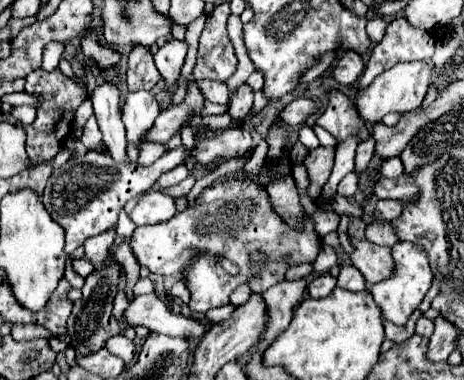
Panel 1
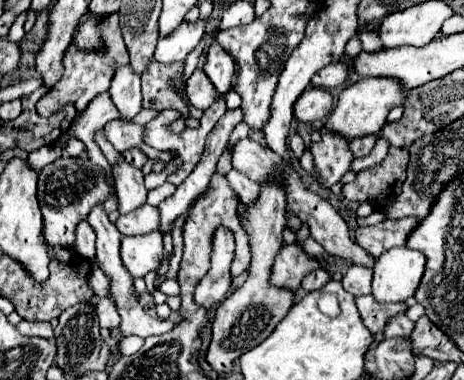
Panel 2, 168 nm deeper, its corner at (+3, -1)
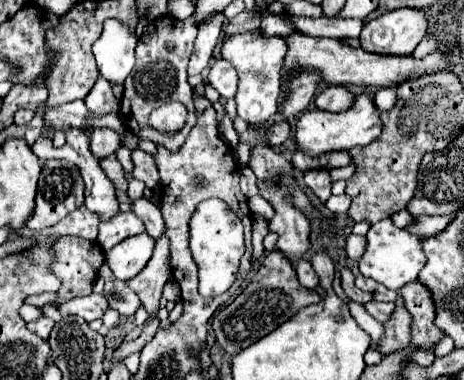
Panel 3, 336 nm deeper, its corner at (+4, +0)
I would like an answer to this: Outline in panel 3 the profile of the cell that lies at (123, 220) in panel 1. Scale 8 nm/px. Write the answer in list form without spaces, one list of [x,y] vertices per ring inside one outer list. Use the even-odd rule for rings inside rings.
[[[143,196],[143,198],[131,202],[131,212],[137,214],[143,220],[143,224],[147,228],[147,234],[151,234],[155,240],[163,234],[165,222],[163,222],[163,216],[161,216],[161,210],[159,210],[157,204],[153,204],[151,200],[147,200]]]

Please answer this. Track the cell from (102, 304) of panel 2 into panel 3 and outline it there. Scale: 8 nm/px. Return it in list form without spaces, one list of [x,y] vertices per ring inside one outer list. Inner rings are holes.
[[[89,294],[89,296],[73,298],[73,300],[69,300],[69,304],[61,304],[61,308],[59,308],[61,314],[81,316],[87,322],[103,318],[103,314],[107,310],[109,310],[109,302],[107,302],[107,298],[103,294]]]

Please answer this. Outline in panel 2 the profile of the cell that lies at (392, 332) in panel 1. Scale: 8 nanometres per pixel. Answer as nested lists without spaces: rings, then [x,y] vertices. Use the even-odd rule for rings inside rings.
[[[362,295],[356,297],[356,307],[360,311],[362,323],[372,331],[372,333],[380,333],[386,327],[386,321],[400,313],[406,311],[406,305],[402,303],[394,303],[394,305],[378,305],[378,301],[374,301],[374,295]]]

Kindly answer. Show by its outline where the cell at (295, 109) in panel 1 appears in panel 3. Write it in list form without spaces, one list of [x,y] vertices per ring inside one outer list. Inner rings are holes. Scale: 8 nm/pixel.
[[[327,86],[327,88],[315,98],[315,106],[317,106],[319,110],[327,110],[327,112],[341,112],[341,110],[345,110],[351,102],[353,102],[353,94],[347,92],[343,86]]]

